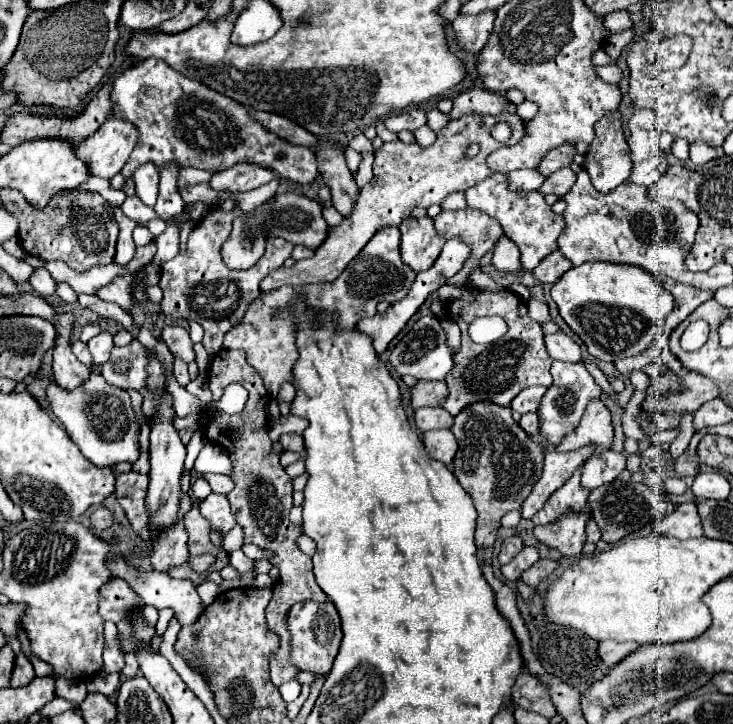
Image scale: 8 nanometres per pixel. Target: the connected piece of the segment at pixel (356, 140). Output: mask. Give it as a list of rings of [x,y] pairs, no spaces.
[[[358,134],[358,136],[354,136],[352,140],[350,140],[350,144],[348,144],[350,148],[354,148],[356,152],[364,152],[364,150],[370,150],[370,152],[374,152],[374,148],[372,148],[372,142],[364,136],[364,134]]]

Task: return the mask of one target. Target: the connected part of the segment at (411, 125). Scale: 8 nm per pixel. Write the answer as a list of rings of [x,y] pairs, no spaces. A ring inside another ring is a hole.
[[[408,108],[408,110],[404,110],[404,112],[386,116],[386,118],[384,118],[384,124],[386,124],[386,128],[392,130],[392,132],[400,132],[400,130],[410,130],[410,132],[414,132],[416,128],[420,128],[420,126],[426,124],[426,112],[420,110],[420,108]]]

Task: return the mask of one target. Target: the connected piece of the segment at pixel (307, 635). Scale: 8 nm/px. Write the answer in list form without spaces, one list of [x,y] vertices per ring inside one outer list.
[[[314,600],[294,604],[288,614],[288,628],[292,632],[292,656],[290,656],[292,664],[298,666],[300,670],[328,674],[332,670],[334,658],[336,658],[340,642],[342,642],[340,616],[338,616],[334,604],[330,600],[324,604],[318,604]]]

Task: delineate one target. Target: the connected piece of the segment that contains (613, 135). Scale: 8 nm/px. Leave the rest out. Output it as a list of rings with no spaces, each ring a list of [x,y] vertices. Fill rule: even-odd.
[[[612,112],[608,116],[602,116],[594,124],[594,132],[596,132],[596,136],[594,136],[588,152],[584,154],[584,170],[590,174],[592,186],[606,194],[606,192],[612,192],[616,186],[620,186],[622,182],[626,182],[632,172],[630,148],[626,144],[626,136],[624,136],[624,128],[622,128],[622,114]]]

